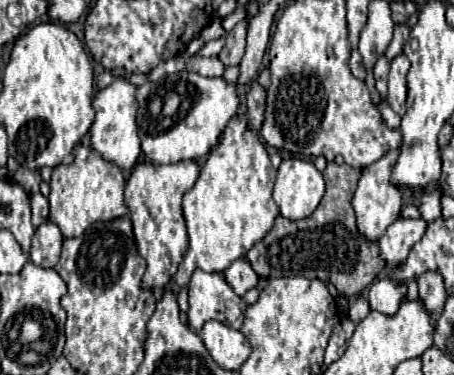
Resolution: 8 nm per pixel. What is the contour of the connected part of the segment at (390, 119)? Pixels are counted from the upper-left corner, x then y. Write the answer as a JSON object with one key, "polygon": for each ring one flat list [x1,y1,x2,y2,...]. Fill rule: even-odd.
{"polygon":[[382,101,380,105,378,105,378,109,380,109,380,115,382,115,382,121,388,125,388,127,398,127,398,123,400,123,400,117,398,115,394,115,394,111,390,109,390,105,386,103,386,101]]}

